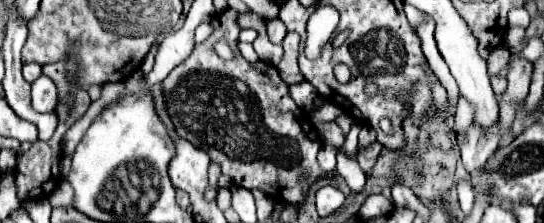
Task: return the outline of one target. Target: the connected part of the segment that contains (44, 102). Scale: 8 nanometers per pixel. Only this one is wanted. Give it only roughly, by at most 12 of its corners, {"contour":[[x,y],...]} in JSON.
{"contour":[[48,76],[32,84],[32,104],[38,112],[52,112],[58,90]]}

